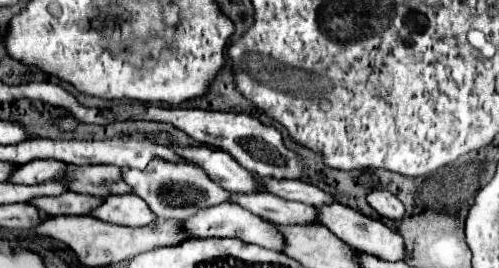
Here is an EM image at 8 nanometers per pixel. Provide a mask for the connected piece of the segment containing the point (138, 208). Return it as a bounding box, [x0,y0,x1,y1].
[91,194,157,226]

